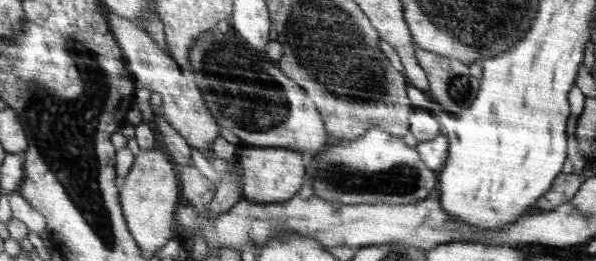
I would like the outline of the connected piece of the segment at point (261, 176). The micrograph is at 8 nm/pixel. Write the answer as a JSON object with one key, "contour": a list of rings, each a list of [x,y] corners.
{"contour":[[[240,147],[238,163],[242,172],[242,196],[257,204],[284,203],[298,194],[307,176],[301,152],[281,147]]]}

